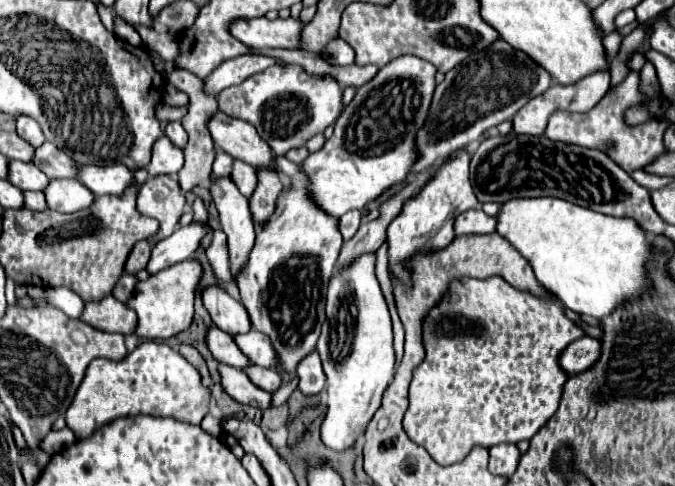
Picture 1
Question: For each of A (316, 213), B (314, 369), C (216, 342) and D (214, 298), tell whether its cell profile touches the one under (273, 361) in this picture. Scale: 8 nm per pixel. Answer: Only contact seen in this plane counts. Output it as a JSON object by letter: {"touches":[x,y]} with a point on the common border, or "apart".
{"A":{"touches":[272,345]},"B":"apart","C":{"touches":[241,350]},"D":{"touches":[242,332]}}

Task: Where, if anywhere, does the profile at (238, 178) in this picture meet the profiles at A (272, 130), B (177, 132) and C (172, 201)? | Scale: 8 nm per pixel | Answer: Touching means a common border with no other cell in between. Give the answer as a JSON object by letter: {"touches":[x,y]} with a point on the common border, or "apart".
{"A":"apart","B":"apart","C":"apart"}

